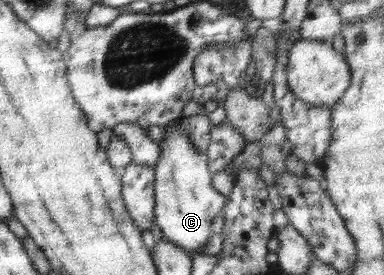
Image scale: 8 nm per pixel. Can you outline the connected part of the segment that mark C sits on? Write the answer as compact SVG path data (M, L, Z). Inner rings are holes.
M183 118L176 119L176 121L172 121L163 127L160 148L162 148L160 159L154 167L154 215L156 225L160 227L164 240L181 247L184 252L192 256L200 254L212 237L212 220L221 215L222 207L226 205L228 196L222 195L212 186L211 181L215 175L208 169L208 155L194 149L194 145L188 139L188 131Z

